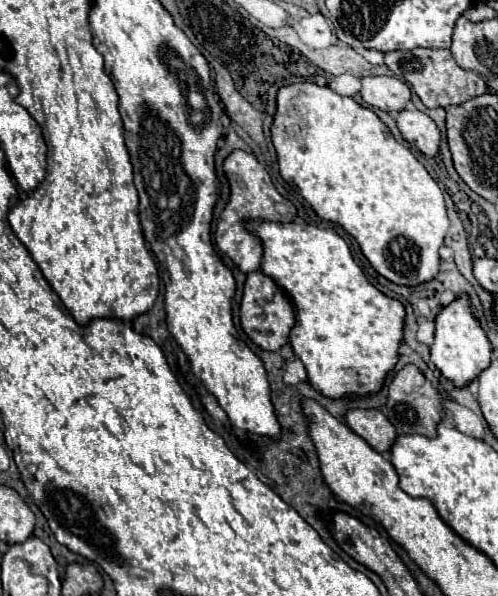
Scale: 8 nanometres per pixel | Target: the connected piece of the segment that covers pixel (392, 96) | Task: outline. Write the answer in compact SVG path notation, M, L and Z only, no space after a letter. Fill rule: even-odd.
M369 76L361 78L363 100L385 112L401 112L411 102L411 90L405 80L395 76Z

